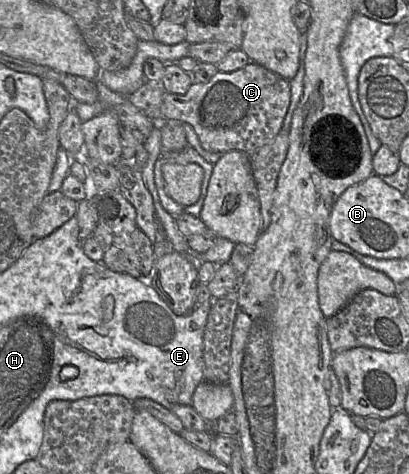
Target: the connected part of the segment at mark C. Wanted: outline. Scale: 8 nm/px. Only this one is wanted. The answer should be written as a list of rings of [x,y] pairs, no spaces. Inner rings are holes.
[[[255,62],[230,72],[217,72],[208,83],[193,82],[184,95],[165,93],[161,111],[166,120],[190,124],[209,152],[252,152],[281,130],[291,100],[290,81]]]

